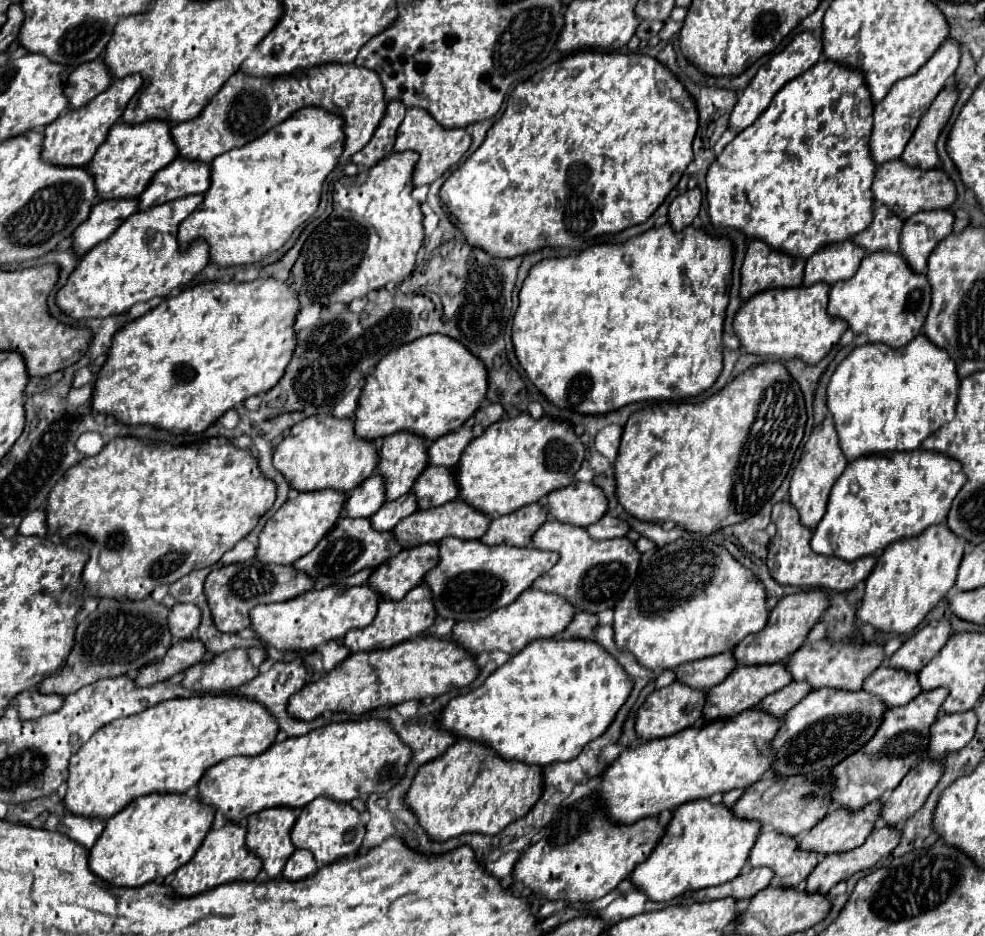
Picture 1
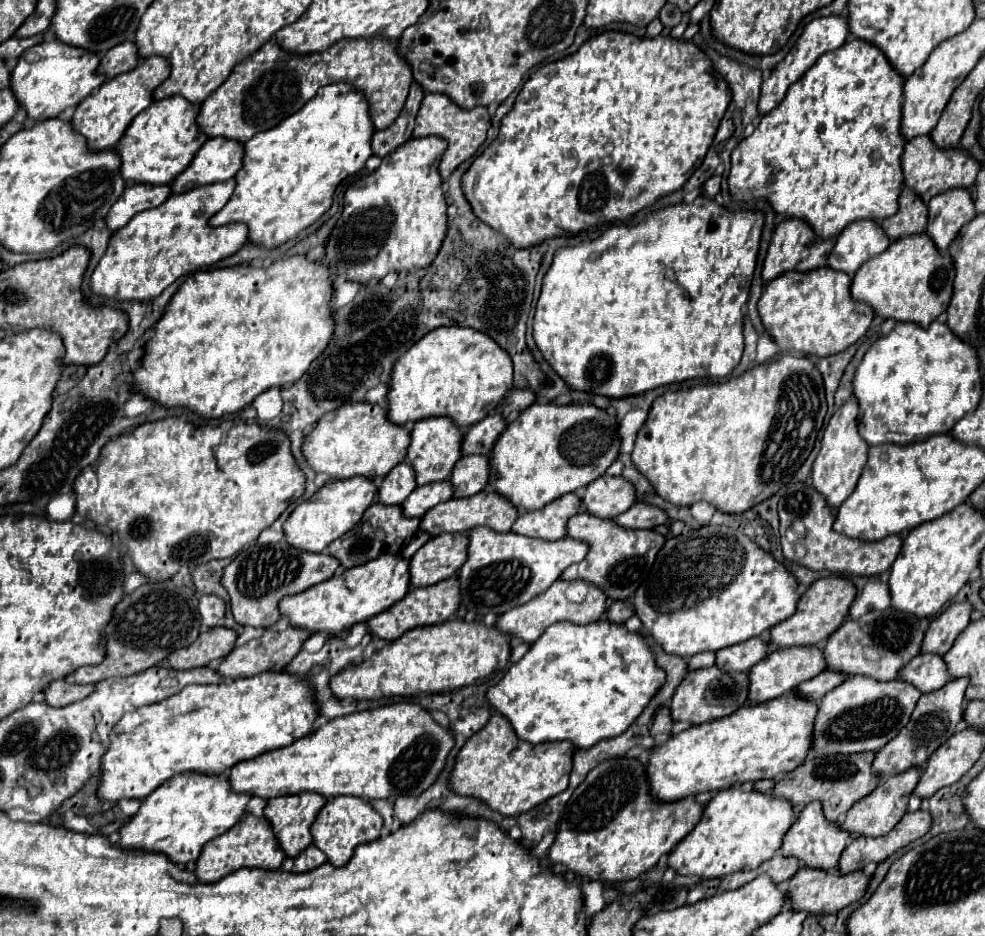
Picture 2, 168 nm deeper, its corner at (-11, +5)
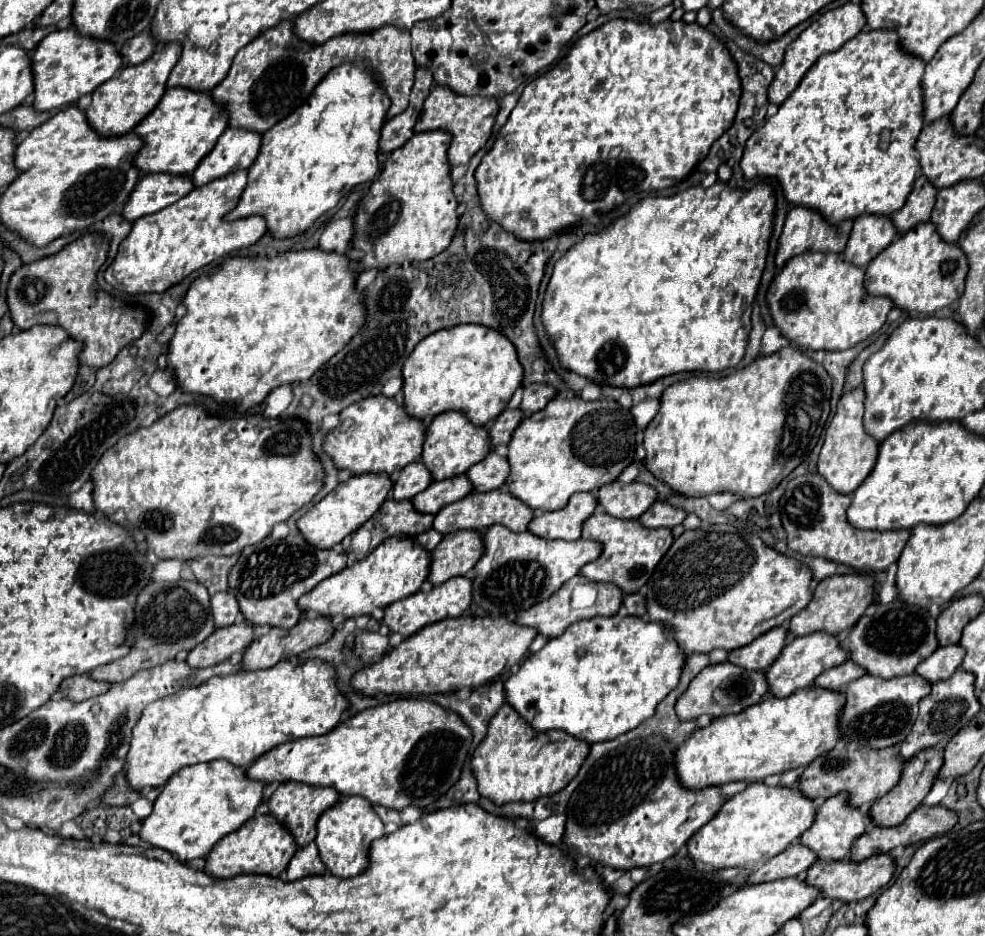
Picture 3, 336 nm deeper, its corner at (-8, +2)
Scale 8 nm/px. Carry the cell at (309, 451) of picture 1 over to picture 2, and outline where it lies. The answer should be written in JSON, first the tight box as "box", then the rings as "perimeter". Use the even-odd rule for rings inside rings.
{"box":[302,402,410,482],"perimeter":[[[356,402],[324,414],[314,426],[314,434],[304,442],[302,452],[316,472],[328,472],[334,478],[366,476],[382,482],[386,474],[406,458],[408,442],[410,430],[392,424],[386,416],[386,408],[370,402]]]}

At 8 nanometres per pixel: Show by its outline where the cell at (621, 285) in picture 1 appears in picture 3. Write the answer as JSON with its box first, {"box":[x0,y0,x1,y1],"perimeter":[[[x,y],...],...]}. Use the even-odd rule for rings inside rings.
{"box":[541,183,775,389],"perimeter":[[[715,183],[709,189],[691,187],[673,197],[641,199],[625,217],[615,219],[609,227],[605,227],[599,233],[585,235],[555,263],[555,269],[553,269],[553,275],[549,279],[545,299],[543,299],[541,321],[543,321],[545,333],[553,349],[557,351],[557,359],[561,367],[581,377],[587,377],[593,383],[623,387],[623,389],[651,385],[657,379],[673,375],[673,373],[685,373],[685,371],[719,373],[729,367],[735,367],[745,355],[747,335],[751,331],[751,309],[753,309],[753,299],[761,281],[761,273],[765,269],[767,243],[769,243],[771,229],[773,229],[773,209],[775,209],[775,197],[769,185],[757,185],[749,191],[739,191],[739,189],[729,189],[723,183]]]}

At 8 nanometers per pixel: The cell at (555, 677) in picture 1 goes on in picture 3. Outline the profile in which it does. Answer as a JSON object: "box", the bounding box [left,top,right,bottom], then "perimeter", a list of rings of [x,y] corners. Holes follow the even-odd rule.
{"box":[505,613,683,745],"perimeter":[[[621,613],[613,617],[593,617],[569,625],[563,635],[549,639],[541,651],[529,655],[519,671],[505,681],[505,701],[513,705],[537,733],[561,729],[575,739],[593,745],[615,739],[649,719],[667,693],[677,687],[681,665],[683,653],[669,641],[669,637],[665,637],[661,625]]]}

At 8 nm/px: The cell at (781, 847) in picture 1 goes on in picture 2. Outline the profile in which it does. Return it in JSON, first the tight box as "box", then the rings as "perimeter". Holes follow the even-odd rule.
{"box":[780,802,850,870],"perimeter":[[[810,802],[796,818],[796,822],[792,824],[792,828],[788,830],[788,834],[784,836],[784,844],[780,848],[780,852],[784,856],[796,856],[804,866],[810,868],[822,868],[822,870],[832,870],[838,866],[840,854],[848,844],[850,834],[846,830],[840,828],[840,824],[830,822],[824,812],[820,802]]]}

